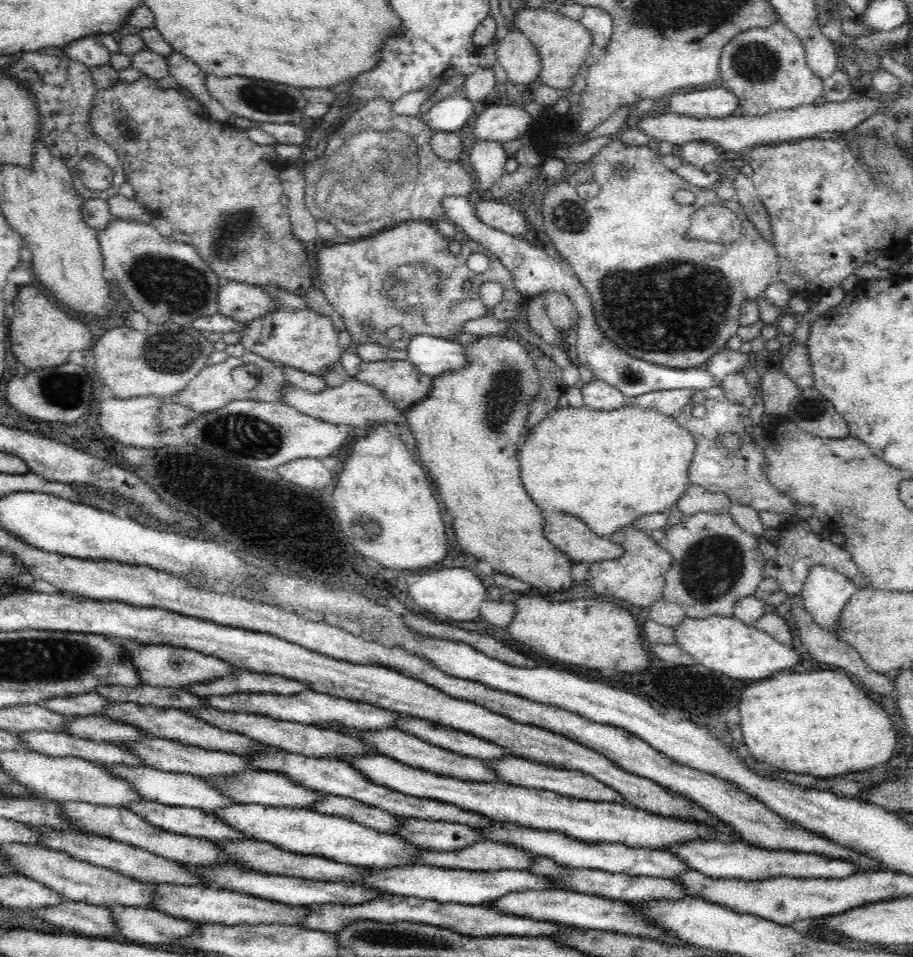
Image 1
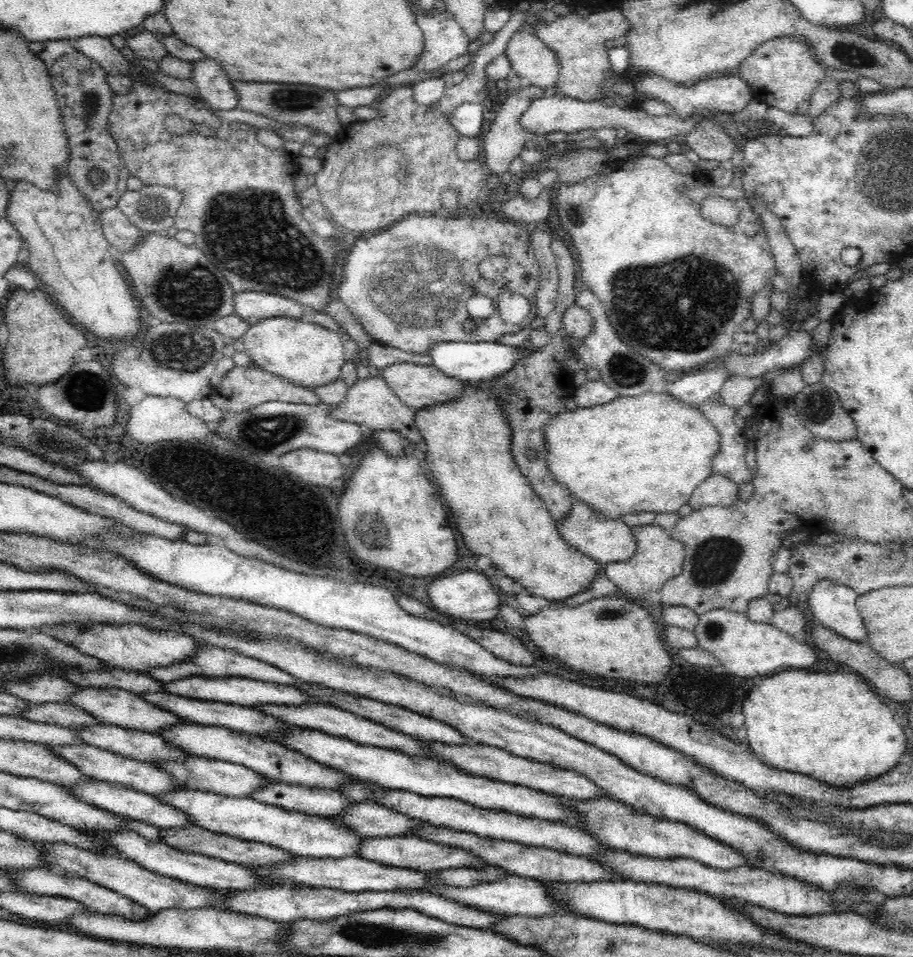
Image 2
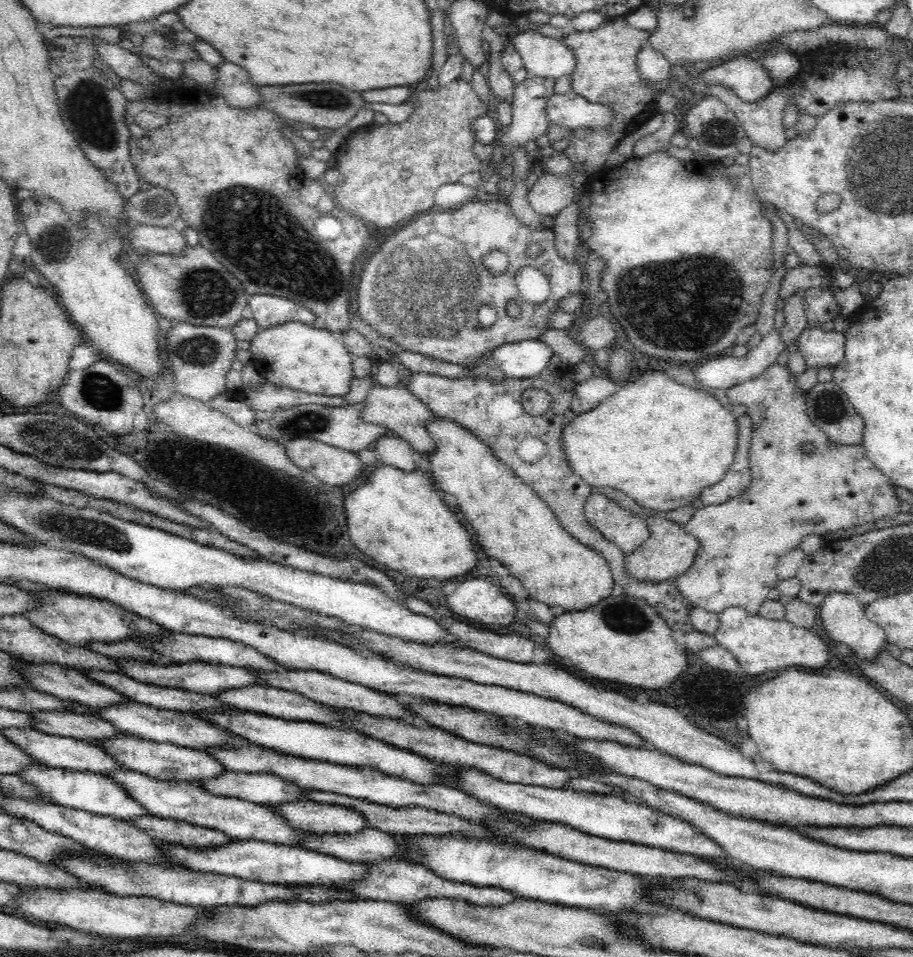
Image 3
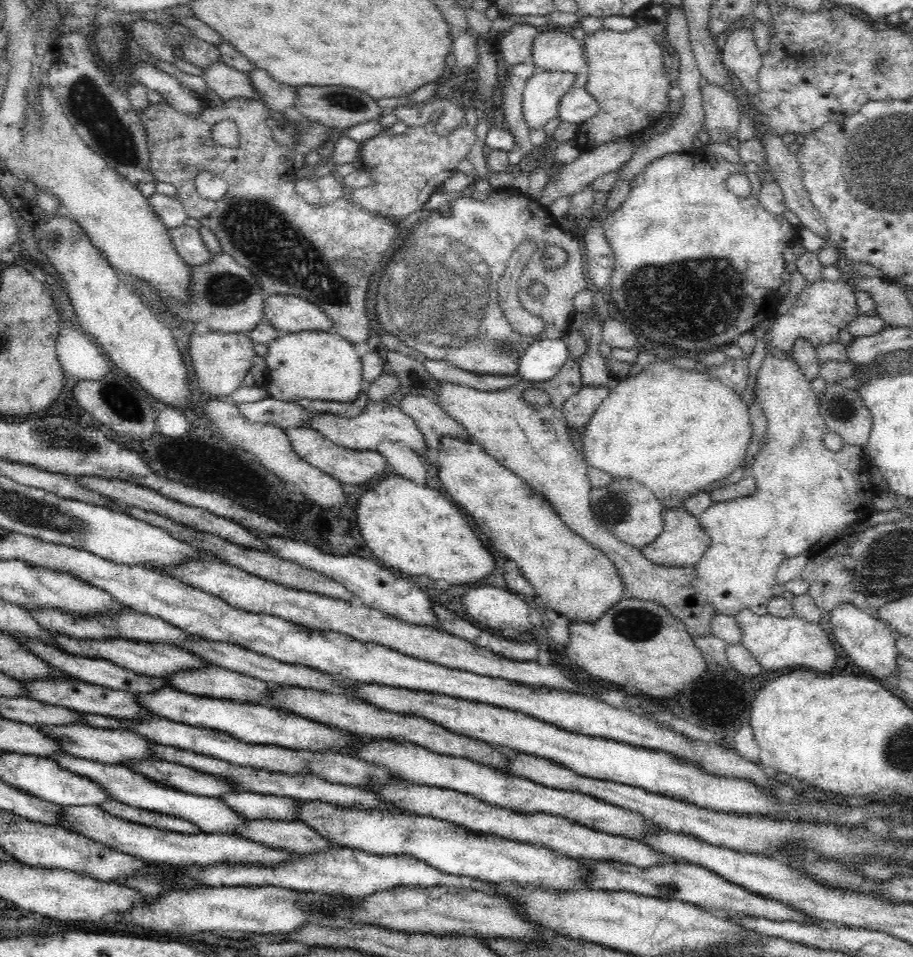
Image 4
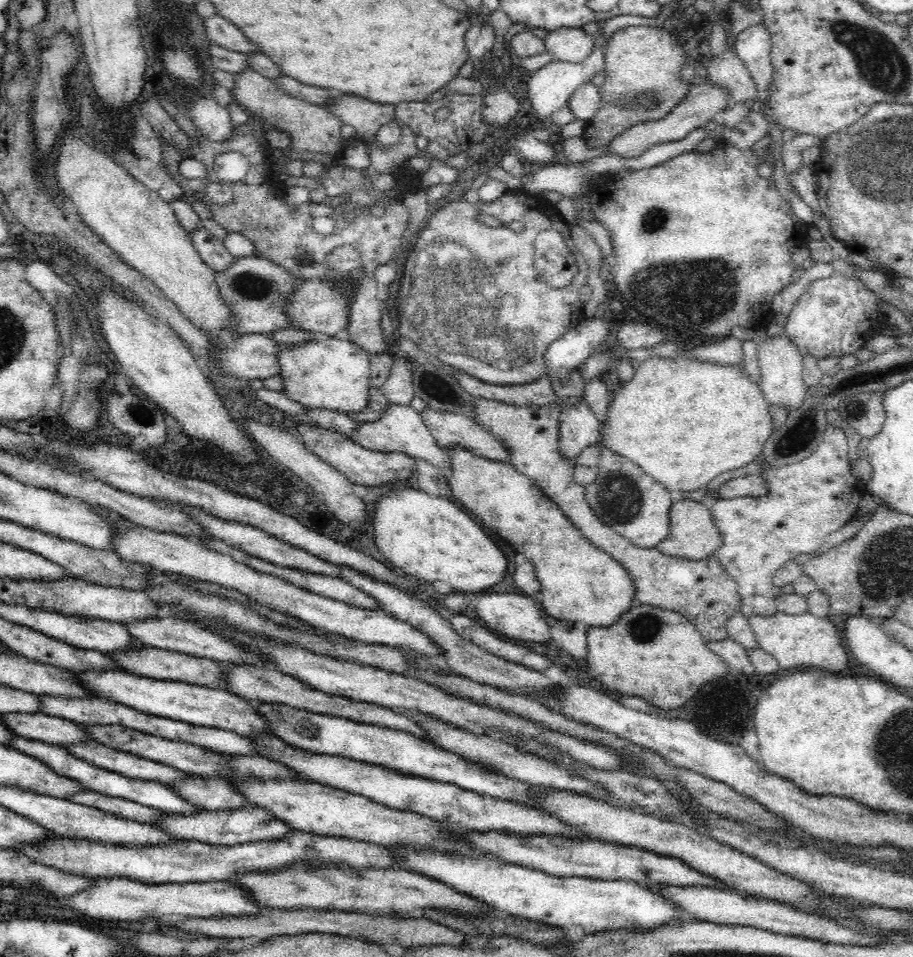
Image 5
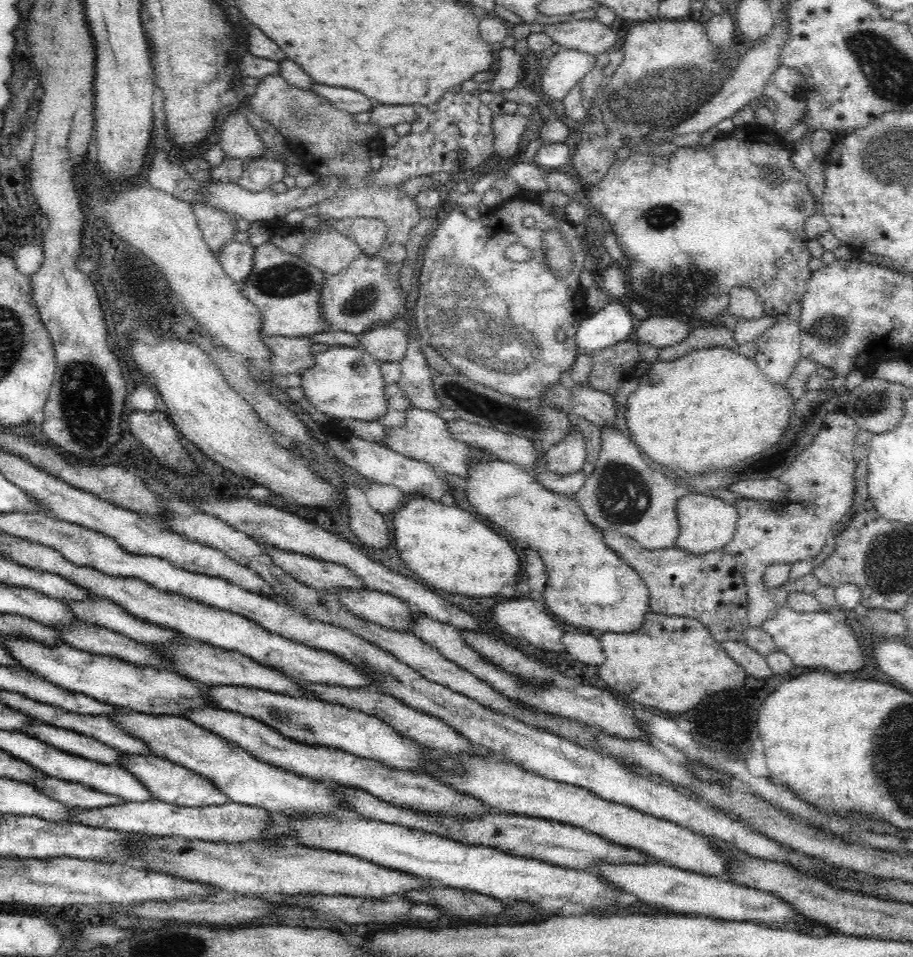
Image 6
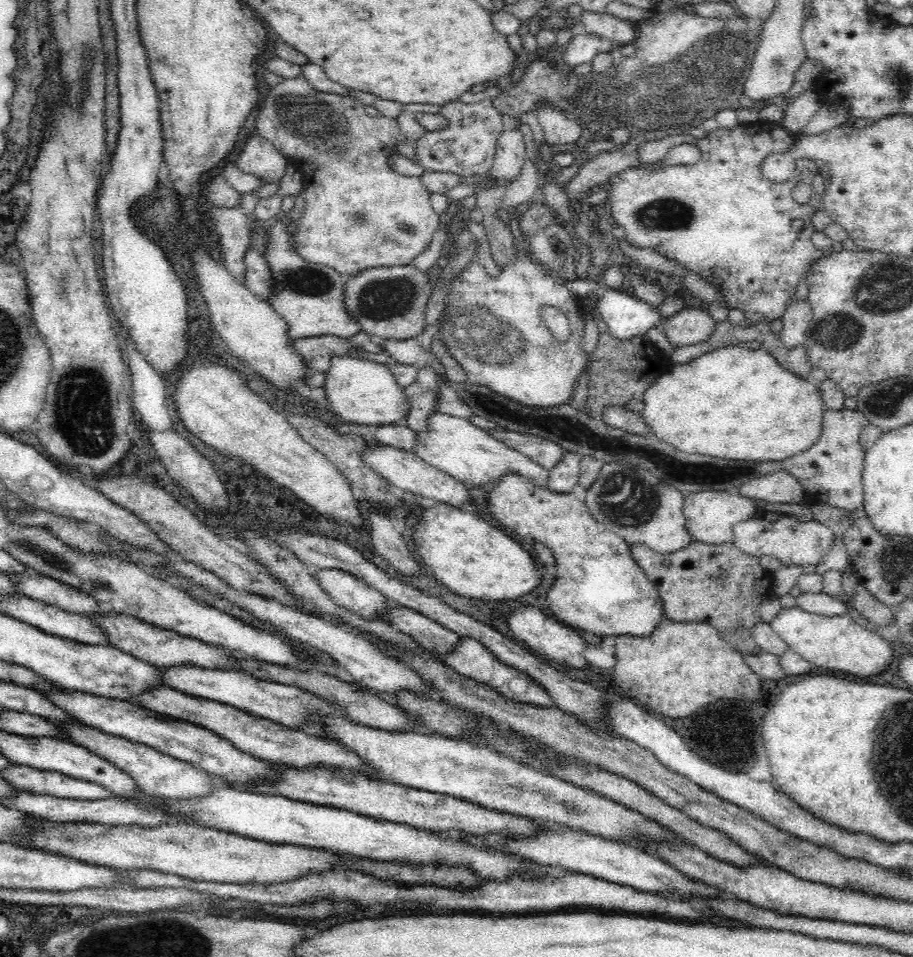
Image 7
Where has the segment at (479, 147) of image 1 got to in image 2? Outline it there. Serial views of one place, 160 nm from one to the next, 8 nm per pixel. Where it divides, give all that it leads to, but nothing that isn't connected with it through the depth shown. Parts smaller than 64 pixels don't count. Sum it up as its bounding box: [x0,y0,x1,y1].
[480,85,544,175]

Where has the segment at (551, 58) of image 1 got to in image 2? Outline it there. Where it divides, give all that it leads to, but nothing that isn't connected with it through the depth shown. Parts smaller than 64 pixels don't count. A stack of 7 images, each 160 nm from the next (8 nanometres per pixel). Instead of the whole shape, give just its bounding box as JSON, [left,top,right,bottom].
[530,9,630,101]

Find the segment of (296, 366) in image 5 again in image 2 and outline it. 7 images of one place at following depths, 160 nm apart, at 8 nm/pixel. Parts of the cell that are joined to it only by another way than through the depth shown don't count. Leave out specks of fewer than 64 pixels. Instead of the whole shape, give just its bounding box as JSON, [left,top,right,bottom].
[239,316,347,389]

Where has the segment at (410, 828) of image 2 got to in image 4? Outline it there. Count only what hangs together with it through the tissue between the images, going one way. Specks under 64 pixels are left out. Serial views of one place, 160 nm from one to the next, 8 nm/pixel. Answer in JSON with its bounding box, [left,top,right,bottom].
[221,791,299,820]

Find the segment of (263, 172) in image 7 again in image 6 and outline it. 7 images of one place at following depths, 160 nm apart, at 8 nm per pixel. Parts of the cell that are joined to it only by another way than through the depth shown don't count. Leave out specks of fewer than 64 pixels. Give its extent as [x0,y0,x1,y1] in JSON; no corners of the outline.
[218,113,265,159]

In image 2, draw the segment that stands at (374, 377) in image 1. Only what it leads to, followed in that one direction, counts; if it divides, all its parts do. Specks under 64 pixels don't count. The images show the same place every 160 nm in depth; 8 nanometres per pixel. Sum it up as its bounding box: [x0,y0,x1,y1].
[378,362,473,411]

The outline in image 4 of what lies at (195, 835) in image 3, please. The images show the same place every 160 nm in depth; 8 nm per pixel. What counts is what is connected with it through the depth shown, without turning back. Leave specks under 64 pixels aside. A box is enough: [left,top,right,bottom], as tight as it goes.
[101,799,202,834]

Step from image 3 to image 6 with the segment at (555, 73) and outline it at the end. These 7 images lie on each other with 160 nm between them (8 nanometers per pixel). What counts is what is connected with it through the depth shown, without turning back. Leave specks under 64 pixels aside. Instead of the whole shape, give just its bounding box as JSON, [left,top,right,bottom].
[543,19,616,56]

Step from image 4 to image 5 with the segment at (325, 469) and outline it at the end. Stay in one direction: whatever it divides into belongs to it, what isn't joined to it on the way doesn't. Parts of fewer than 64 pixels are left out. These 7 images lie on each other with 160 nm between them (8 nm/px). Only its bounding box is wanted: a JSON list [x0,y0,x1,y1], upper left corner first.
[294,423,415,487]

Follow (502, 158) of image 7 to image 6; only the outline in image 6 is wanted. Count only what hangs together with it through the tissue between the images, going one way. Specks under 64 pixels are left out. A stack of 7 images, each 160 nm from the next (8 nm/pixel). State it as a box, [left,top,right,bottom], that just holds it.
[493,114,527,158]

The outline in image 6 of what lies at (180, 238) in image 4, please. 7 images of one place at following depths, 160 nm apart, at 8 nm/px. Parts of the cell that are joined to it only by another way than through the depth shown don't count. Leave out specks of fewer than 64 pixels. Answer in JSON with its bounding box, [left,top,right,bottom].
[214,242,254,285]

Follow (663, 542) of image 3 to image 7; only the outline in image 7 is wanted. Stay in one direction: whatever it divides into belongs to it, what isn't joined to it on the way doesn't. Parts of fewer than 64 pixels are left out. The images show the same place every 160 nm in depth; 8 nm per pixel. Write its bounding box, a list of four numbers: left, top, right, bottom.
[682,490,759,545]

